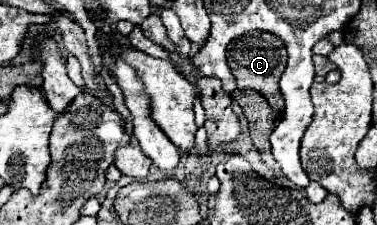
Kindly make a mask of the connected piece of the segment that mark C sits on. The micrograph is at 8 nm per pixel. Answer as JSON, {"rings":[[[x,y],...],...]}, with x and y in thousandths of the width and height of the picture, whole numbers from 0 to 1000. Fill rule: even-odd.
{"rings":[[[676,138],[676,147],[655,147],[645,164],[629,164],[602,227],[602,280],[613,298],[613,324],[629,351],[629,387],[634,396],[676,396],[692,422],[703,422],[703,440],[714,449],[714,467],[729,493],[751,493],[756,458],[751,458],[751,422],[740,404],[740,351],[756,316],[761,289],[761,218],[751,200],[751,182],[708,138]]]}

